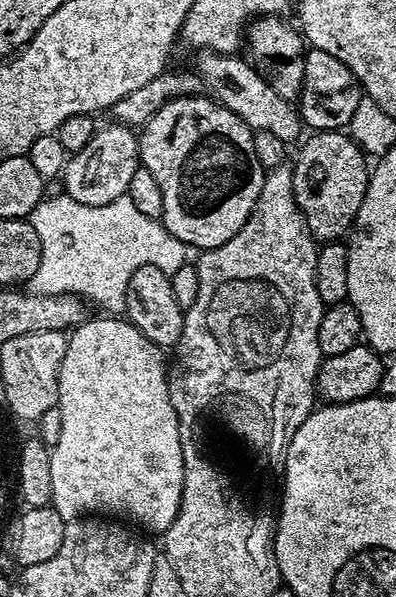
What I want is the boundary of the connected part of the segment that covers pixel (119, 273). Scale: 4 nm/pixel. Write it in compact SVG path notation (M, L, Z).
M58 195L44 198L29 217L33 230L37 230L37 238L41 238L41 266L37 266L37 274L33 274L29 288L40 296L82 296L94 307L96 304L104 308L107 311L104 313L119 314L127 306L127 287L129 278L133 278L133 270L141 270L141 266L157 266L157 270L170 274L181 270L188 259L187 245L173 238L162 222L141 214L141 210L137 210L137 206L133 206L127 196L117 198L105 206L85 206L71 196Z

